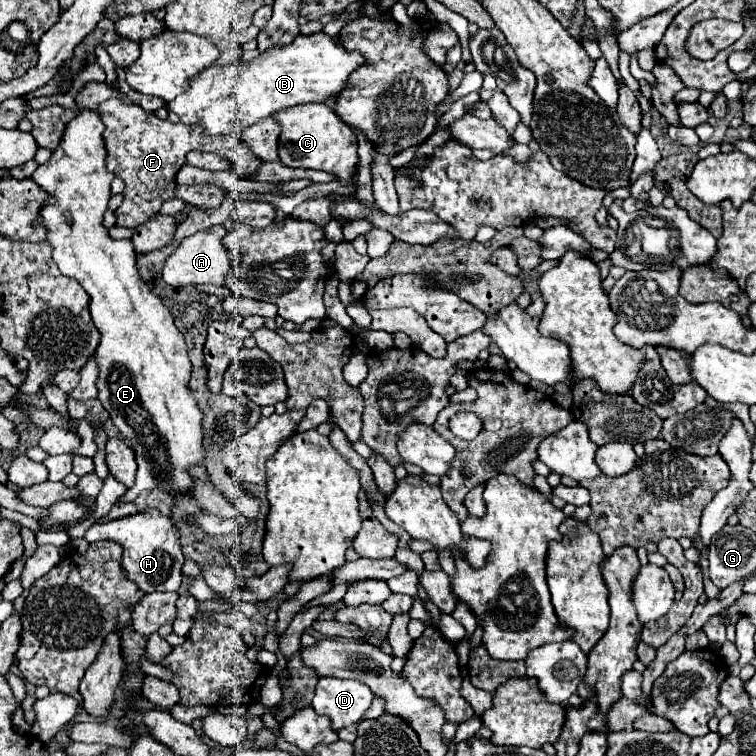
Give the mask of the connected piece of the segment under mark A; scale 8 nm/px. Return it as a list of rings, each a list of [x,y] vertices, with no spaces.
[[[215,225],[185,237],[163,265],[163,271],[161,271],[163,283],[167,283],[169,287],[185,287],[185,285],[199,285],[199,283],[223,285],[225,275],[229,275],[229,263],[231,263],[229,251],[221,247],[221,239],[225,237],[225,233],[227,231],[223,225]]]

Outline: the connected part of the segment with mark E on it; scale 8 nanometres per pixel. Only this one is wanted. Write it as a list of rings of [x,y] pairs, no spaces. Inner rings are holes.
[[[83,111],[75,119],[67,123],[63,139],[59,147],[53,151],[49,163],[41,165],[33,173],[33,181],[49,193],[47,205],[41,209],[41,217],[47,225],[47,243],[53,247],[53,259],[61,273],[77,279],[81,287],[89,293],[91,303],[91,319],[101,333],[99,347],[95,351],[99,363],[99,401],[109,411],[111,421],[127,437],[129,445],[137,457],[137,479],[131,489],[121,497],[121,501],[133,501],[137,493],[145,489],[163,489],[173,495],[173,521],[185,521],[185,515],[195,515],[201,509],[189,495],[189,473],[187,467],[197,465],[205,459],[205,451],[201,447],[201,409],[193,399],[187,381],[191,375],[191,363],[187,357],[187,345],[183,335],[173,323],[173,317],[167,307],[163,307],[161,299],[141,283],[135,265],[135,249],[131,241],[113,241],[107,235],[107,229],[101,225],[103,213],[107,211],[107,203],[111,197],[111,181],[115,175],[105,171],[105,143],[103,143],[103,123],[95,111]],[[65,211],[71,213],[73,223],[67,225]]]

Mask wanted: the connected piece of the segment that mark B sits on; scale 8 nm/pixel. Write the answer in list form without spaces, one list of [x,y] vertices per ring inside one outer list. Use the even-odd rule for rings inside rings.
[[[323,31],[313,35],[297,35],[297,39],[291,45],[269,49],[249,63],[235,63],[229,67],[207,67],[205,71],[201,71],[201,75],[195,75],[189,81],[189,89],[177,95],[167,107],[173,113],[177,113],[177,117],[185,125],[199,123],[201,127],[205,127],[205,131],[209,131],[209,135],[241,135],[259,119],[269,117],[281,109],[295,107],[299,103],[323,103],[325,99],[339,95],[349,87],[349,75],[361,65],[365,65],[365,57],[359,51],[345,51],[335,37],[329,37]]]

